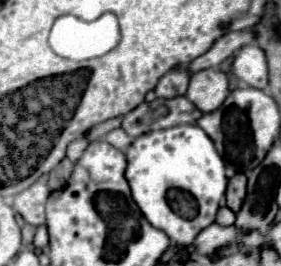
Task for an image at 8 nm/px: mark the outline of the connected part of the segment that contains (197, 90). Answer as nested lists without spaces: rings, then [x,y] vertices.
[[[204,69],[190,75],[186,97],[202,111],[214,111],[228,95],[228,75],[218,69]]]

